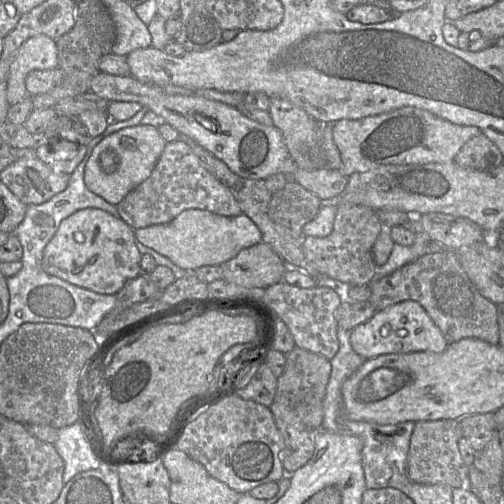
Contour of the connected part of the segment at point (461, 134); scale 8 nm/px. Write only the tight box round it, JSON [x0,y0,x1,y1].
[333,106,482,177]

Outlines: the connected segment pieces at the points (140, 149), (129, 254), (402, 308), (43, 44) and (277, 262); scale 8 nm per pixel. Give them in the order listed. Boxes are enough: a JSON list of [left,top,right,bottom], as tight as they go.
[[84,124,166,204],[41,208,142,295],[350,300,448,359],[7,35,59,105],[222,242,288,288]]

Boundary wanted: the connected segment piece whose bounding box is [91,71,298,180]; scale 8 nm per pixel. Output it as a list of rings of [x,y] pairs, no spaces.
[[[98,72],[91,82],[91,91],[109,102],[136,102],[158,116],[164,118],[166,123],[175,128],[180,135],[190,137],[201,147],[209,151],[216,158],[223,161],[235,174],[253,180],[265,180],[268,177],[283,173],[293,178],[293,173],[298,169],[286,147],[282,133],[275,126],[266,126],[244,116],[236,107],[208,100],[200,96],[168,95],[163,87],[145,84],[131,75],[116,76]]]

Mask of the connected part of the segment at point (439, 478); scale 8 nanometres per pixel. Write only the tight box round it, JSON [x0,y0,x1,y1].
[407,420,469,488]

